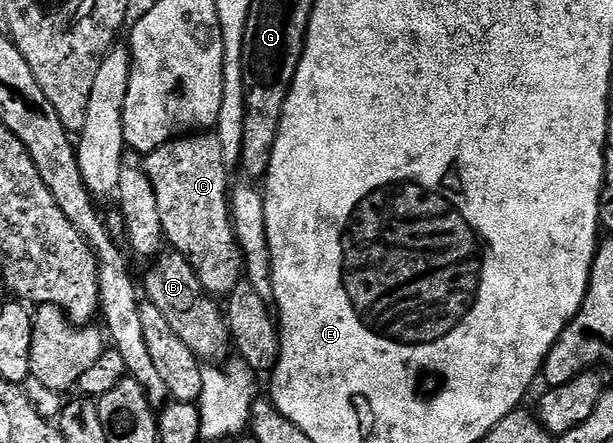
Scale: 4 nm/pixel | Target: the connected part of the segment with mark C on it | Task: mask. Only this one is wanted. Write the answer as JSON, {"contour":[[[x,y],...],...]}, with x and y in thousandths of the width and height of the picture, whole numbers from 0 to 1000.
{"contour":[[[357,305],[297,307],[240,345],[232,368],[251,420],[251,447],[258,447],[272,549],[307,580],[338,659],[352,673],[370,673],[382,646],[395,639],[398,587],[378,524],[378,483],[372,476],[375,375],[365,361]]]}

